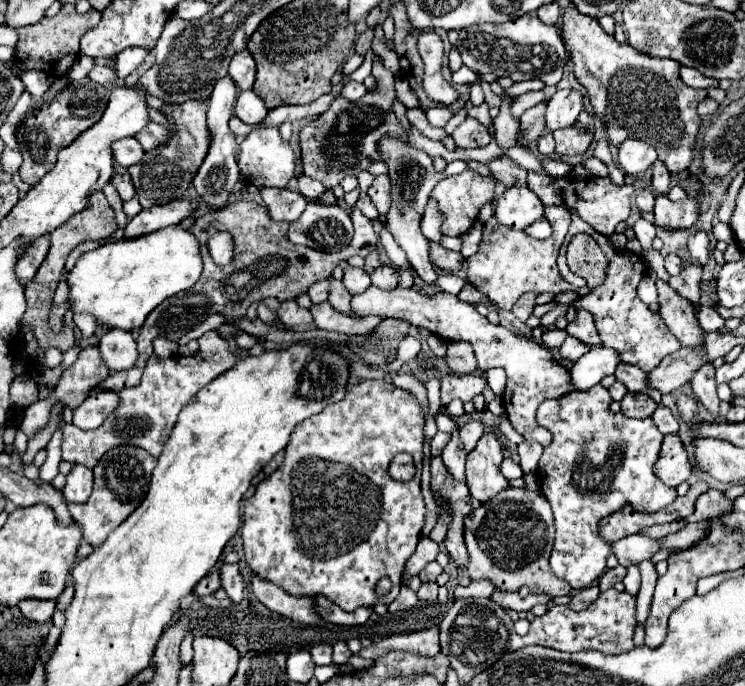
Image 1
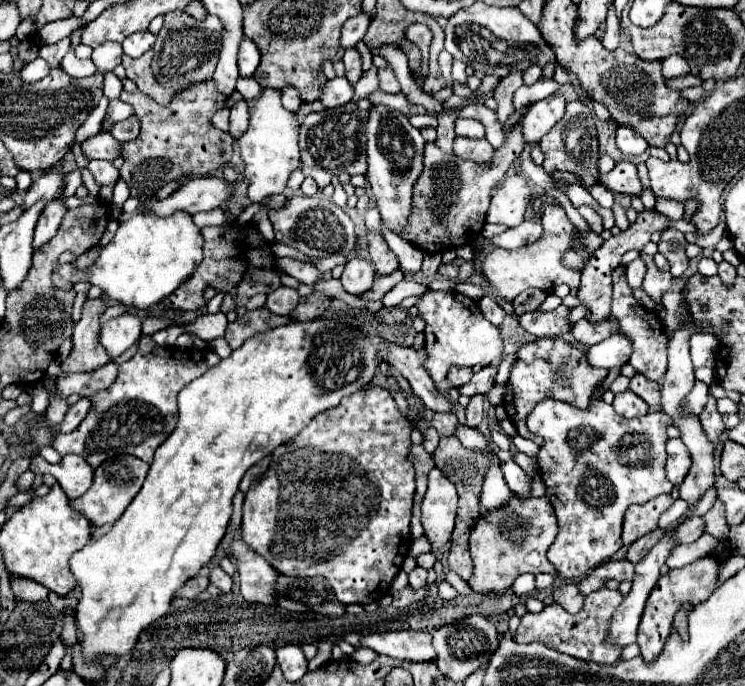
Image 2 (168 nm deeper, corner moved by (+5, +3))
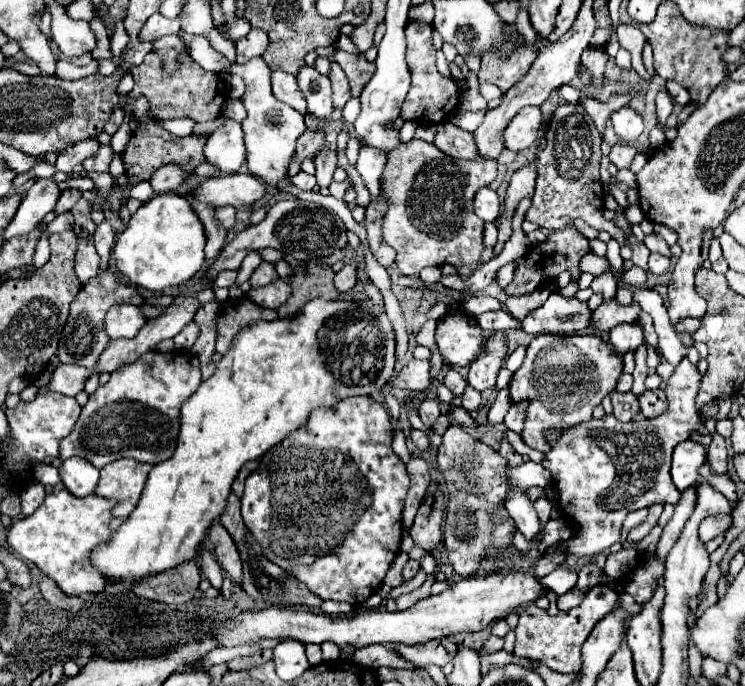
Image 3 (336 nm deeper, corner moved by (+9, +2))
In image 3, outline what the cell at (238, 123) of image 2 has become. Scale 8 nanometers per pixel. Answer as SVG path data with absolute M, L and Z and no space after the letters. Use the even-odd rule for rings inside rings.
M227 120L221 128L217 128L205 144L207 162L215 164L221 172L235 174L245 162L245 144L241 124L235 120Z

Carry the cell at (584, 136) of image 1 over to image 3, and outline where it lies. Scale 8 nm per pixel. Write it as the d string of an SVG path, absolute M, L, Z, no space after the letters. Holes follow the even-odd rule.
M563 104L555 110L547 126L547 146L539 152L537 184L533 204L527 212L527 220L547 230L559 230L573 224L575 218L583 218L597 230L607 230L619 244L625 242L623 232L615 228L611 220L603 218L603 184L599 180L601 162L601 134L581 104Z

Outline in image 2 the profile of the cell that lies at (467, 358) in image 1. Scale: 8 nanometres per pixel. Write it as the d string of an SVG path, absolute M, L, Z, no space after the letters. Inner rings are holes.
M449 369L449 375L447 375L447 381L453 385L453 387L459 387L459 385L467 385L469 379L473 375L473 369Z

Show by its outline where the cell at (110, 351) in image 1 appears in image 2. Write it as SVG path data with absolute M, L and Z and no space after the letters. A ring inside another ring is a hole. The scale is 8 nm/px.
M123 313L101 327L101 343L111 357L127 351L141 337L141 321L133 313Z

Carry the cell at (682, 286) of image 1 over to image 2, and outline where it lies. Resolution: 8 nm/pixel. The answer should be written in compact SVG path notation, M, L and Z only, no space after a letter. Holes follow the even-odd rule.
M669 229L669 231L663 231L661 233L661 241L659 241L659 253L665 255L671 263L671 275L673 277L681 277L683 271L687 269L687 255L685 255L685 237L681 231L675 231L675 229Z

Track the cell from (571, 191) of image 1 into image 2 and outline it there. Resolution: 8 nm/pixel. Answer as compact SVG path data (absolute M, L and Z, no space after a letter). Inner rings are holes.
M579 207L579 213L581 213L581 217L585 219L585 223L591 227L591 231L593 233L601 233L603 231L603 225L601 225L601 217L591 209L591 207Z

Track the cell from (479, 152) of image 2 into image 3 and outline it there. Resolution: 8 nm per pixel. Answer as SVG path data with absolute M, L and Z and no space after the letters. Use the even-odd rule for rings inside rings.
M449 120L437 124L437 136L433 144L439 146L439 150L443 150L451 158L461 158L461 160L479 158L479 148L475 146L473 134L453 126Z

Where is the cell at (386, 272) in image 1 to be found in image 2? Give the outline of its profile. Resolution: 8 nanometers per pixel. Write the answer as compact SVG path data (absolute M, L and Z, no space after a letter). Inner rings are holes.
M367 231L367 249L369 249L369 255L371 255L371 263L375 265L379 275L387 275L387 273L393 273L395 269L399 269L399 259L387 247L381 233Z

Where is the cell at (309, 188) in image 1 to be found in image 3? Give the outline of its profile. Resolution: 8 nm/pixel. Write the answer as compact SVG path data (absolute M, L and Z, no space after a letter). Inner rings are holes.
M299 172L295 178L291 178L291 182L299 188L299 190L311 190L315 186L315 176Z

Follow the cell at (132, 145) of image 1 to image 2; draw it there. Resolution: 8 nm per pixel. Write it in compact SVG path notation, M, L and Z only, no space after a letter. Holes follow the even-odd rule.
M101 131L95 137L85 139L81 143L81 151L89 161L93 161L93 159L113 161L113 159L117 159L121 155L121 143L115 141L109 131Z

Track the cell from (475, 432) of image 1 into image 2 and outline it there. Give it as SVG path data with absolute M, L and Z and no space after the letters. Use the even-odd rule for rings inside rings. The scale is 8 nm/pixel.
M473 395L466 407L466 425L477 427L483 420L483 401L485 395Z

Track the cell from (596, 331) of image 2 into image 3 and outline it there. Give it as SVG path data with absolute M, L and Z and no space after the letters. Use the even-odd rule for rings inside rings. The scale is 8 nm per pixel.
M615 300L611 302L603 302L591 316L591 326L599 332L599 336L611 332L617 324L623 322L635 322L641 314L639 304L631 304L631 306L621 306Z

